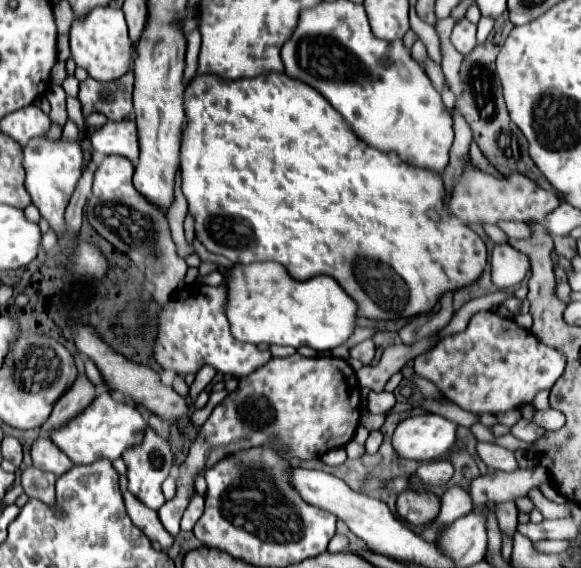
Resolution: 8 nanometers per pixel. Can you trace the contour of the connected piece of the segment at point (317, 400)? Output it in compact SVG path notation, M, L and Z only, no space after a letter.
M300 353L282 357L282 359L272 357L266 365L258 367L254 373L240 377L238 389L228 393L226 399L214 407L208 421L200 427L198 439L192 443L188 459L184 461L184 465L180 465L176 495L158 509L158 517L164 525L164 529L170 535L178 535L182 513L186 511L192 495L196 493L196 489L194 489L196 477L202 475L214 463L218 463L218 459L224 459L226 453L236 453L240 449L250 449L256 445L270 447L276 439L278 443L288 447L290 457L310 461L310 459L322 457L330 449L348 445L354 437L358 423L360 423L360 389L358 389L358 381L356 381L352 367L344 359L336 359L336 357L308 359L308 357L302 357Z

